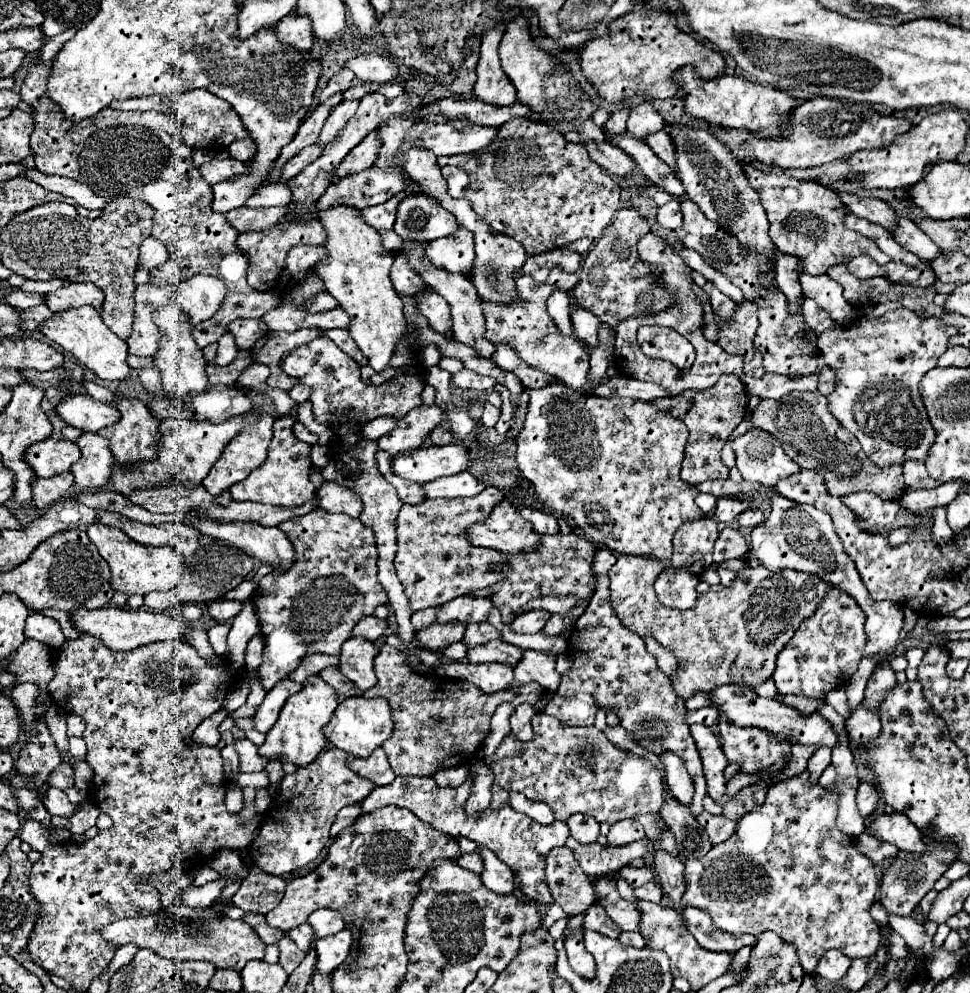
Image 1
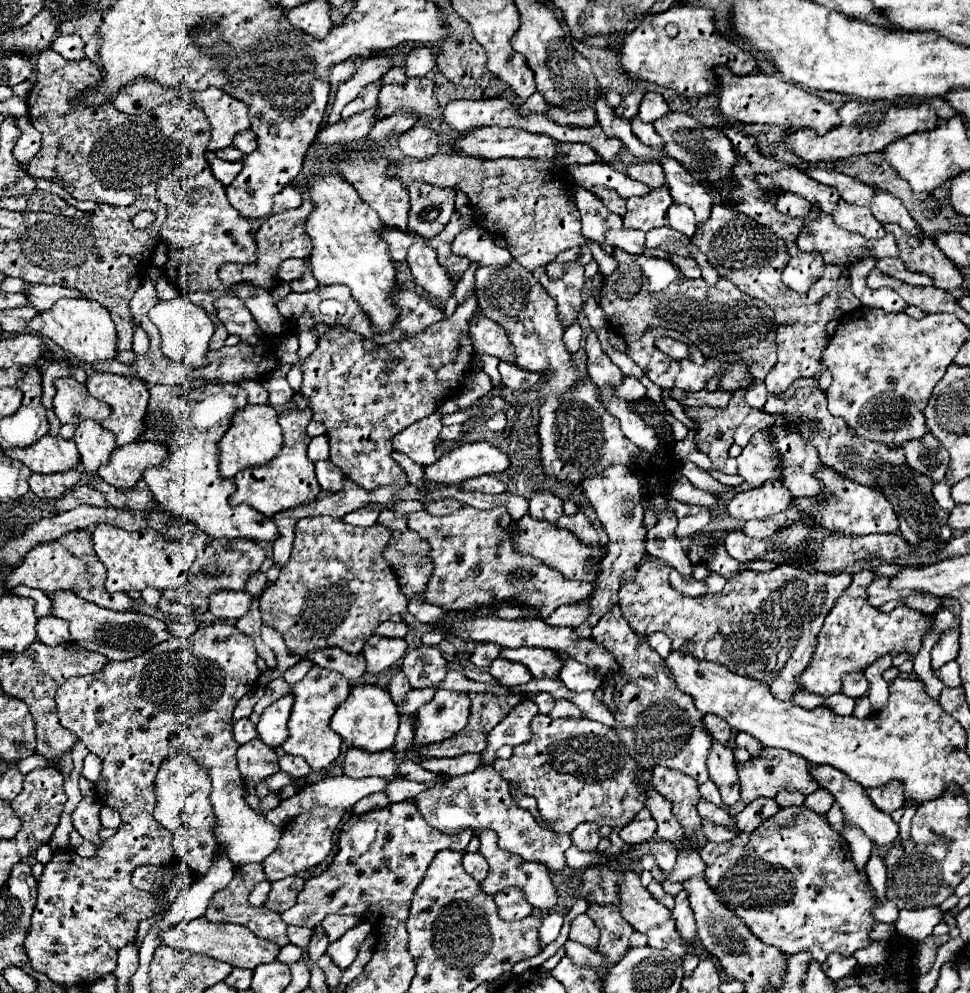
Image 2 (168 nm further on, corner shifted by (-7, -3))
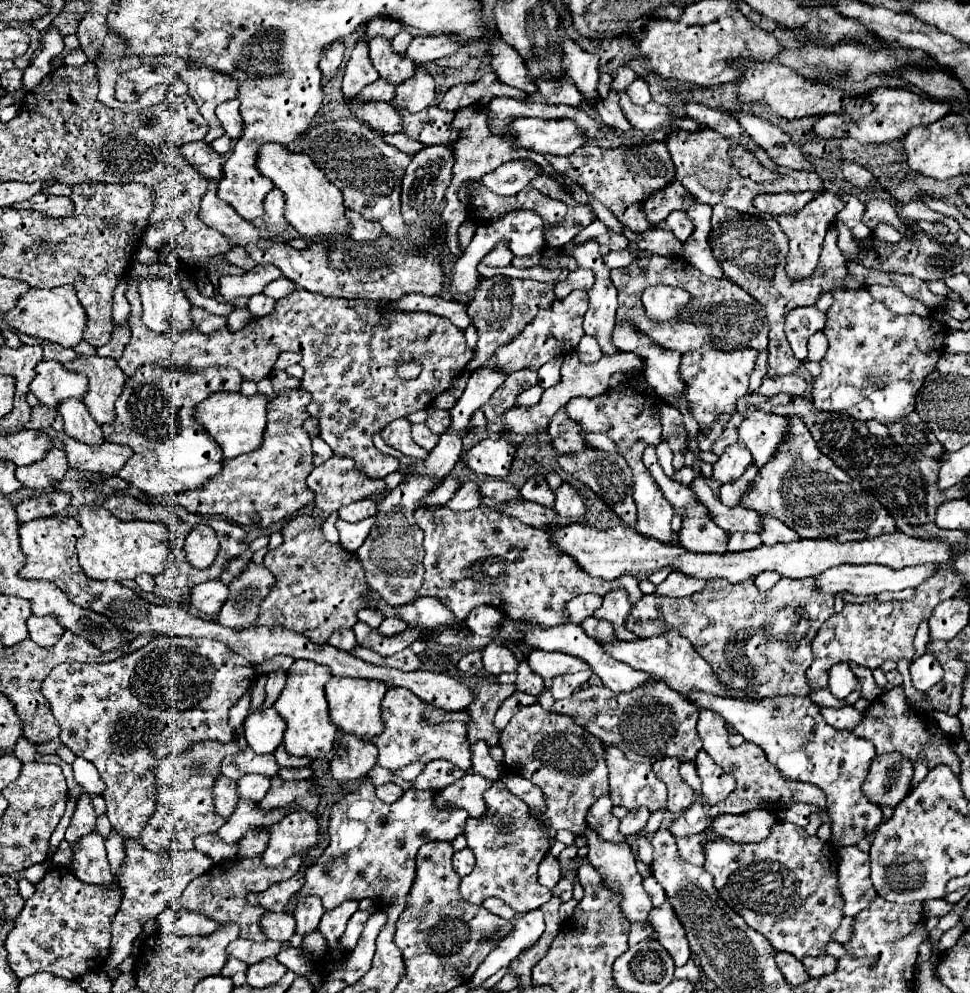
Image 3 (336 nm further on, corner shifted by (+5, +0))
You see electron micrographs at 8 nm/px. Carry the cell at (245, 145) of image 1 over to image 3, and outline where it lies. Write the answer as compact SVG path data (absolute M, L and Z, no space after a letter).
M232 99L228 103L222 103L216 109L216 115L218 115L220 123L222 123L222 129L232 141L236 141L242 135L242 117L238 113L238 107L240 107L240 101Z

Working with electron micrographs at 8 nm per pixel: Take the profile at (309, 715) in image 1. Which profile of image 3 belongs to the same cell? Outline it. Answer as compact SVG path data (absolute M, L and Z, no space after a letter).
M296 661L288 669L286 687L282 689L278 701L274 703L274 709L280 713L280 717L286 721L286 733L284 733L284 747L290 755L296 757L310 757L322 759L328 755L328 751L334 747L336 727L328 719L328 703L324 695L324 685L332 679L330 669L324 665L318 665L314 661Z

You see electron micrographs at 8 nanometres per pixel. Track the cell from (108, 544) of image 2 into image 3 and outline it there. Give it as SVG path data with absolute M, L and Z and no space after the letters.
M82 507L78 523L82 525L84 535L78 539L76 551L80 567L90 579L96 581L136 579L140 573L158 575L168 565L166 561L170 555L170 529L162 523L148 521L124 523L120 519L114 519L112 513L102 507Z

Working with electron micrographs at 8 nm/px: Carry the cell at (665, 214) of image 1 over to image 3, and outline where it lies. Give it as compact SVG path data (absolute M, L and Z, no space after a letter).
M672 211L672 213L666 217L666 225L668 225L668 229L676 235L676 239L680 239L680 241L686 241L686 239L690 237L692 229L694 229L692 221L690 221L690 219L686 217L686 213L682 213L682 211Z

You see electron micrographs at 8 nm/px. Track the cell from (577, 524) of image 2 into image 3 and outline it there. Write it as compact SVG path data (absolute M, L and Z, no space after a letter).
M562 483L562 487L556 491L556 505L554 505L554 509L556 509L556 513L560 517L570 517L570 519L582 517L586 513L580 495L568 483Z

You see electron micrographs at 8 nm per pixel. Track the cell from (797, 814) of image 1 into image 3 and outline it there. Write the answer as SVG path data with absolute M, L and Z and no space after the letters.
M778 819L770 835L758 843L734 843L726 837L706 841L704 845L704 871L714 877L714 887L720 897L744 917L748 927L762 933L776 951L792 953L798 959L826 955L826 945L844 919L844 901L838 891L838 855L828 841L808 835L804 827Z

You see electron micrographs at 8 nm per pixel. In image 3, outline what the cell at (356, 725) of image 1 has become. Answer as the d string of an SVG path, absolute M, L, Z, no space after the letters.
M332 677L326 683L326 699L330 709L330 721L342 731L360 737L362 741L370 741L374 735L380 735L384 729L384 721L380 715L380 703L386 693L386 685L382 681L372 679L350 679L350 677Z

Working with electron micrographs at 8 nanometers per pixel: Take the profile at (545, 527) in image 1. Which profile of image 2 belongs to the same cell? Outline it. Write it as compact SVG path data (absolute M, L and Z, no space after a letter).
M538 490L530 498L530 516L546 522L558 522L558 518L564 514L562 510L562 500L548 492L548 490Z

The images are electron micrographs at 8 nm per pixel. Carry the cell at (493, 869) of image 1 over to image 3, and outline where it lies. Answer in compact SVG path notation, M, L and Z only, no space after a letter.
M486 899L484 901L484 907L490 911L490 913L494 913L494 915L498 915L498 917L504 917L504 919L508 919L508 921L512 921L514 917L516 917L516 911L510 907L510 905L506 905L502 899Z

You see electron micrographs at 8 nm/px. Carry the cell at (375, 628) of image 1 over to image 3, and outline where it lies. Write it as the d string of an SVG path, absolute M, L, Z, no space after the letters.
M388 617L382 621L382 625L378 627L378 633L380 635L396 635L396 633L402 633L406 629L406 621L402 621L400 617Z

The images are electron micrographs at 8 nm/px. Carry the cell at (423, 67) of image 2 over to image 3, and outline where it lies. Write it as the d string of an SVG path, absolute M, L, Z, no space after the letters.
M416 35L406 51L406 57L416 65L426 65L444 55L458 51L460 43L454 37L434 37L434 35Z

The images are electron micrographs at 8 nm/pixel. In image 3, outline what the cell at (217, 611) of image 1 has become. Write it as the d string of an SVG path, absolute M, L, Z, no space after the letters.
M212 579L206 583L200 583L192 589L192 605L200 609L206 615L216 615L220 613L222 605L226 603L230 591L220 579Z

